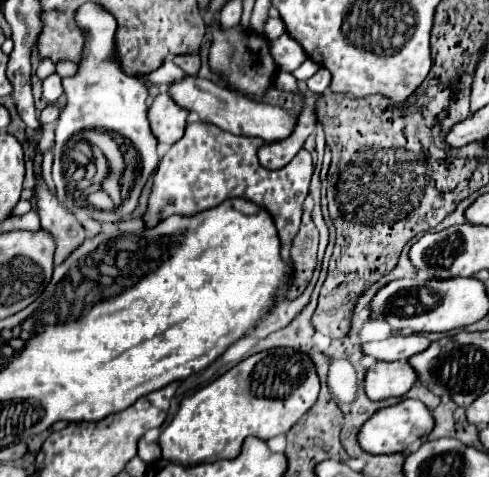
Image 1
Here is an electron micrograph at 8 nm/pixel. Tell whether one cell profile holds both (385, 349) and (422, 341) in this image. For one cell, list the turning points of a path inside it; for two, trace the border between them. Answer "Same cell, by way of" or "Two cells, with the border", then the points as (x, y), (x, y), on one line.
Same cell, by way of (403, 343)

